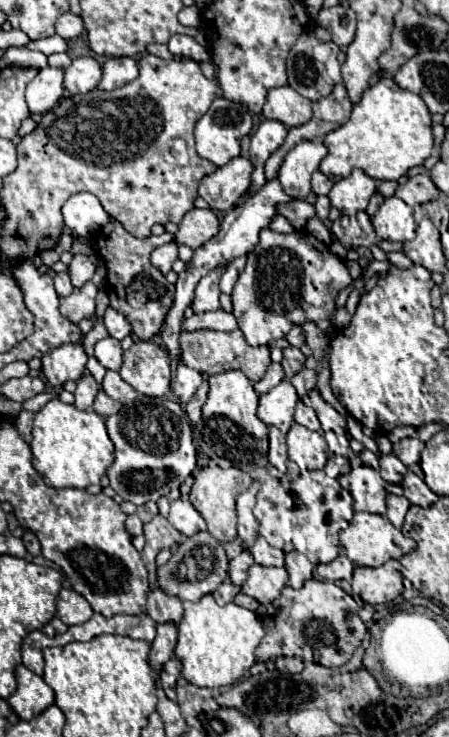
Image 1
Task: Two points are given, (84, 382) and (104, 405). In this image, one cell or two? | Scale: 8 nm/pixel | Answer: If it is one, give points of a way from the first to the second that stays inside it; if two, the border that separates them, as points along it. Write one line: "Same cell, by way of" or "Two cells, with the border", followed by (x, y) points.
Two cells, with the border (91, 410), (94, 404), (94, 399), (101, 390)

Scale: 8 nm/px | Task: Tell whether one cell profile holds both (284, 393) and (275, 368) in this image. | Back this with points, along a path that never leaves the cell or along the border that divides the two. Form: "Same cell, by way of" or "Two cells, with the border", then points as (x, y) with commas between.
Two cells, with the border (259, 395), (265, 395), (266, 393), (269, 393), (272, 389), (274, 389), (274, 387), (277, 387), (284, 379)

